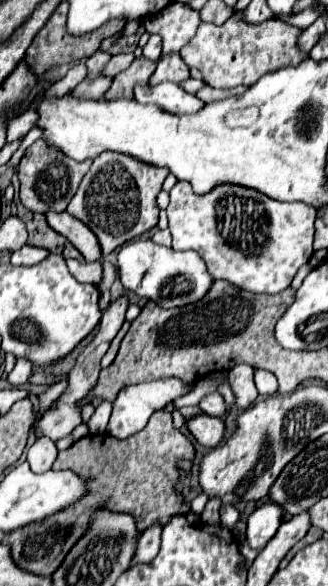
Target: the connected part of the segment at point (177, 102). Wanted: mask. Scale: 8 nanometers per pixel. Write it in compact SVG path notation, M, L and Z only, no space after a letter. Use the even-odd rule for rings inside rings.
M161 83L161 85L135 85L135 99L139 103L157 103L167 113L197 113L205 103L201 103L195 95L183 91L177 83Z

